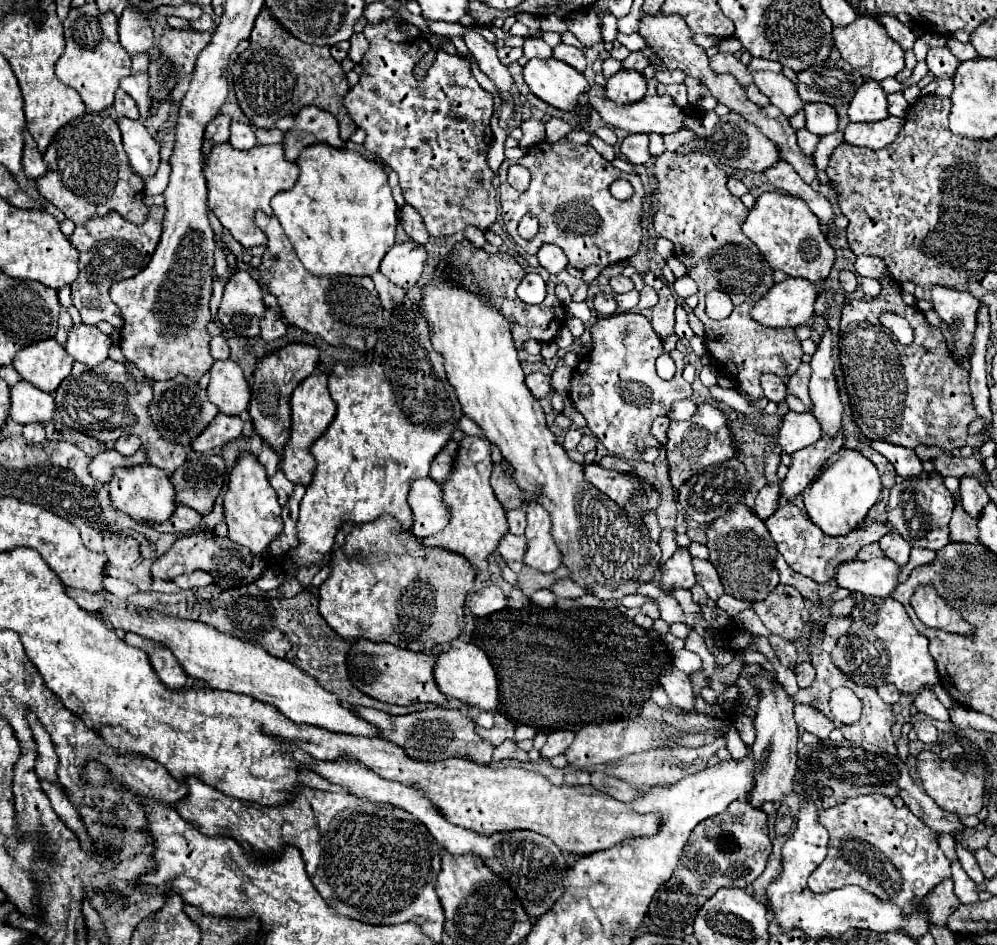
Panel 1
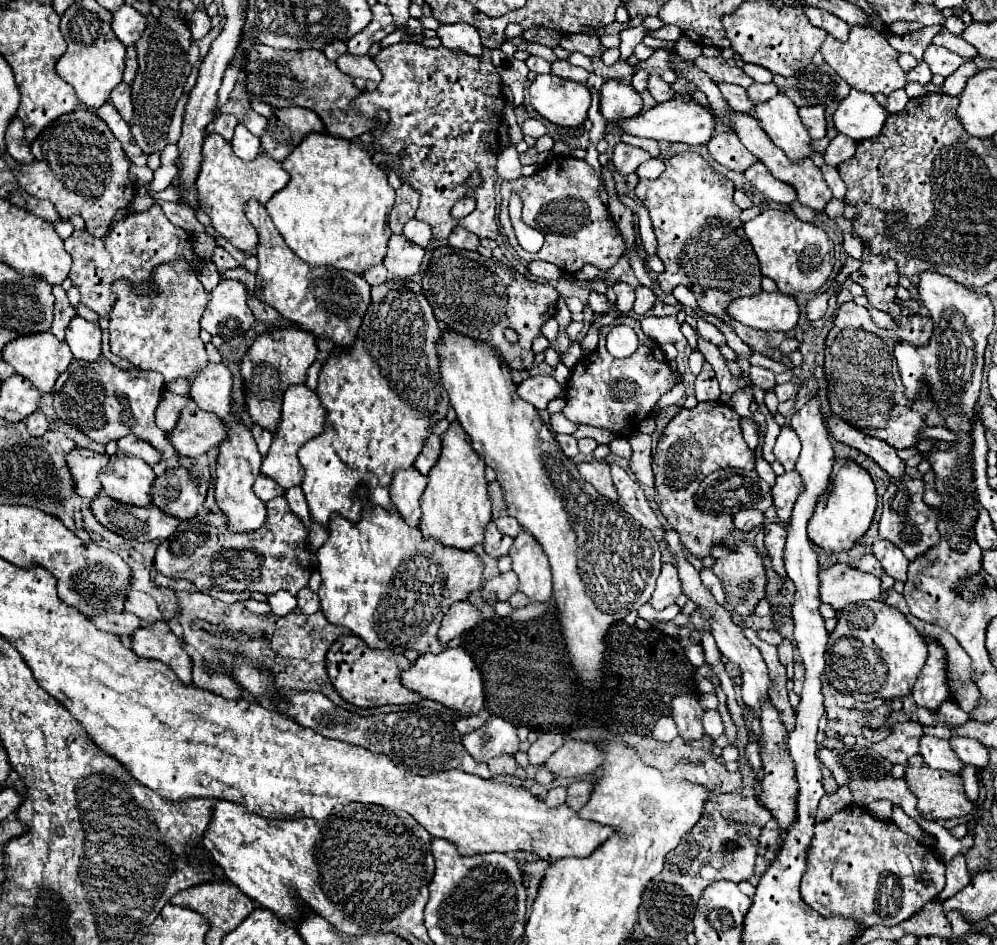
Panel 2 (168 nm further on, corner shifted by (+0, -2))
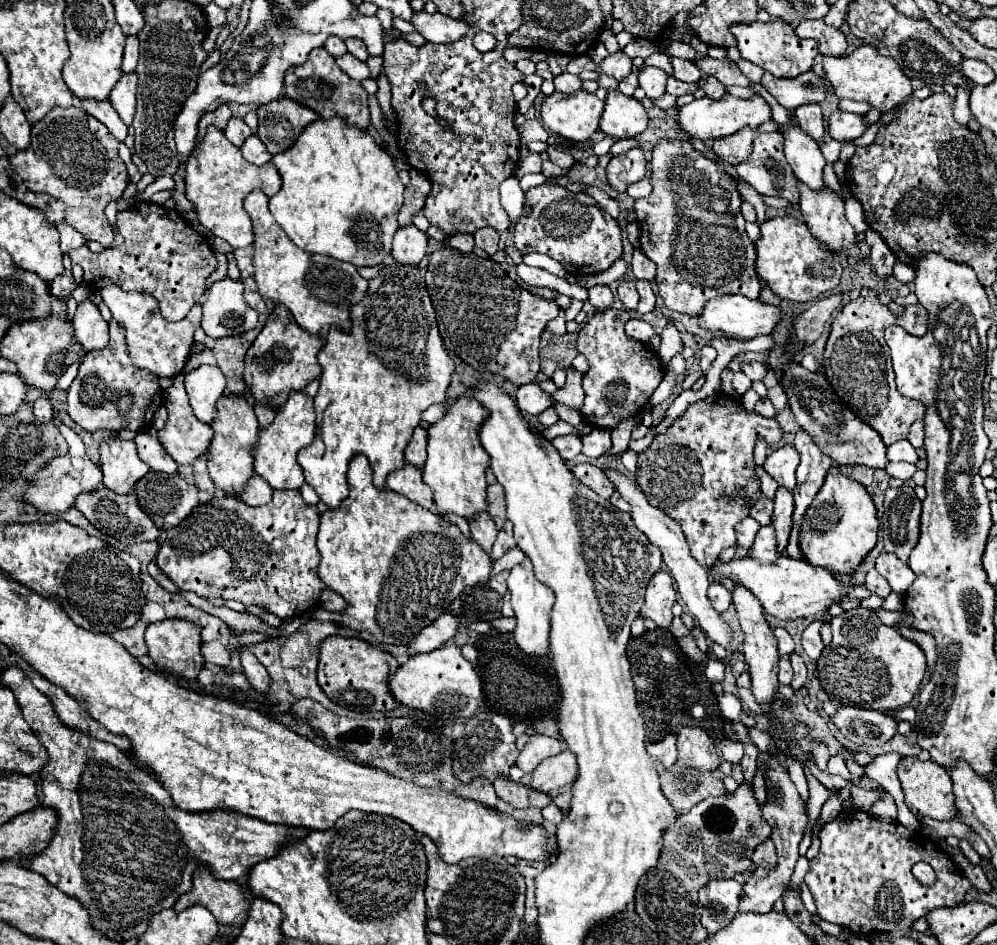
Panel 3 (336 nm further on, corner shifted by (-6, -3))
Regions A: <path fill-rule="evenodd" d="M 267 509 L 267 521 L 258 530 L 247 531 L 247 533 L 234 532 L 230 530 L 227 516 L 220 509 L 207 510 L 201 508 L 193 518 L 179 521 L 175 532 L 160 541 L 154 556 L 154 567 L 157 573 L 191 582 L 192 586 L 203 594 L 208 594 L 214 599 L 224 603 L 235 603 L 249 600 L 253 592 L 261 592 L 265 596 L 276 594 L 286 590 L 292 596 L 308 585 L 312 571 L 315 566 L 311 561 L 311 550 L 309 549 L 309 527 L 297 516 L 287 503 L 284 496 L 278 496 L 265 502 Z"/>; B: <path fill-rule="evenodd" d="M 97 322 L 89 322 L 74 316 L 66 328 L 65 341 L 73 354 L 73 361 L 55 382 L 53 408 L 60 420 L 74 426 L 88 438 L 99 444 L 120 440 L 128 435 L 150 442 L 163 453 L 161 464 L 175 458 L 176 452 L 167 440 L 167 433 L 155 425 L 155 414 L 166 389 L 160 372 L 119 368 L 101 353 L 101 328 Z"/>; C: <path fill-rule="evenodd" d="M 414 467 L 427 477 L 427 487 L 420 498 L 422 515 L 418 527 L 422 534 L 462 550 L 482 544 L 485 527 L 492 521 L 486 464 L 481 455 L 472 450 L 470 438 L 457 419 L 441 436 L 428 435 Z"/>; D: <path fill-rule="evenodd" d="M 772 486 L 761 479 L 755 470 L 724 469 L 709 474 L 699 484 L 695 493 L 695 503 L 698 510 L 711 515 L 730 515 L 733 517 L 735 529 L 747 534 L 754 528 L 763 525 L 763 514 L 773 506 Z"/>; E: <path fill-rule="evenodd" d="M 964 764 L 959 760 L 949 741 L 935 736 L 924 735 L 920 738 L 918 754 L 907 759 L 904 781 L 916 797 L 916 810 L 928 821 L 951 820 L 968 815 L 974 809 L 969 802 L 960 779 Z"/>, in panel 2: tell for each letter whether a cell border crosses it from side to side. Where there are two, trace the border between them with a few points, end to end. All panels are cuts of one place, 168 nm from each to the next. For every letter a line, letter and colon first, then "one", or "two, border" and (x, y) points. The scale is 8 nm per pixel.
A: one
B: two, border (102, 355), (90, 361), (87, 359), (74, 359)
C: two, border (440, 436), (438, 457), (426, 473), (426, 476)
D: two, border (763, 513), (754, 509), (740, 509), (731, 516)
E: two, border (918, 753), (931, 768), (938, 768), (959, 777)

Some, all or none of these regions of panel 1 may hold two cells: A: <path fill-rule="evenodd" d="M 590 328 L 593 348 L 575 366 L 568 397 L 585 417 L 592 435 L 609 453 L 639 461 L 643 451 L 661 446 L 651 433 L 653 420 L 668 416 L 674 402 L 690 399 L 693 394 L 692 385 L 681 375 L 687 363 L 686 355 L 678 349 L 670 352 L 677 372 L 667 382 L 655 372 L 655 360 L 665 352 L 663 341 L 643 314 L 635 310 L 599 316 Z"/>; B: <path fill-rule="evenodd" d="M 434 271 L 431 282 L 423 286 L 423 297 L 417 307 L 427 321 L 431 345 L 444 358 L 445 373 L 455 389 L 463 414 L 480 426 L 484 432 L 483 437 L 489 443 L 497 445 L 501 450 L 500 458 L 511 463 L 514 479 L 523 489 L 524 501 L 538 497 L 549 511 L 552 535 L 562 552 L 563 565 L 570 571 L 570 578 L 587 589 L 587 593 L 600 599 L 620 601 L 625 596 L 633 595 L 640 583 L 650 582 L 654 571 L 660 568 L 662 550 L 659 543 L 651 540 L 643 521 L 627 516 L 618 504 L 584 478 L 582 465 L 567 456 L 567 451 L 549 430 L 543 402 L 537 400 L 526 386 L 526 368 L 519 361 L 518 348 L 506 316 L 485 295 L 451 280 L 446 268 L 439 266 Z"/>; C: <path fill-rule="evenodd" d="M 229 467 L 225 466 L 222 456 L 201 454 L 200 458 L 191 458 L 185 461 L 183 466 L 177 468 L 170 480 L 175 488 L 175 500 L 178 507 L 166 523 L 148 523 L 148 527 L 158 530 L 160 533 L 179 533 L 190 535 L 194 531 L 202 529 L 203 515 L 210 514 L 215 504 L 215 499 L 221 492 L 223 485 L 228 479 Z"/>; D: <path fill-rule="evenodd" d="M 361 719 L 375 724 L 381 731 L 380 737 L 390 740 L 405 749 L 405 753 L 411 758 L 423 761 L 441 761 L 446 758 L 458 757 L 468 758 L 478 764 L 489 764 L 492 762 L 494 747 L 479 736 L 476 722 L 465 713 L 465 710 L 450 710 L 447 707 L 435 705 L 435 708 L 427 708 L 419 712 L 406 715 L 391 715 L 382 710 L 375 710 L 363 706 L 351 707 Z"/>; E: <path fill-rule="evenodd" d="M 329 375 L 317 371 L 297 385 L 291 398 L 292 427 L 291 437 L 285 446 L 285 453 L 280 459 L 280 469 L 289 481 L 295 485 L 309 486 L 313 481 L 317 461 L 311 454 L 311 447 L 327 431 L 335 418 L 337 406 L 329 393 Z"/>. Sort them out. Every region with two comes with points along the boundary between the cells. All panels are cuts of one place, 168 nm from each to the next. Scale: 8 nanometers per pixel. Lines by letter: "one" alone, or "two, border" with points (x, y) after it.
A: one
B: one
C: two, border (178, 505), (188, 505), (202, 515)
D: one
E: one

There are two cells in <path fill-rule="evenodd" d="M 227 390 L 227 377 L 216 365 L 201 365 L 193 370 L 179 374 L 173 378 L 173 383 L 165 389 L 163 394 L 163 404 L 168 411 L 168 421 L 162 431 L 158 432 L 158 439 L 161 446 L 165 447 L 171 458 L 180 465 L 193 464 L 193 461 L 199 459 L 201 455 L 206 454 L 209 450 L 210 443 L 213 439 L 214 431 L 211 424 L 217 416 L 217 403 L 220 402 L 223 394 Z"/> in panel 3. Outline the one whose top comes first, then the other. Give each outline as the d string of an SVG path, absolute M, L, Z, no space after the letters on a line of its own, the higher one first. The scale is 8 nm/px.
M201 365L184 372L184 386L189 404L199 421L212 423L217 416L217 403L227 390L227 377L216 365Z
M179 374L173 378L173 383L165 389L163 394L163 404L168 411L168 421L162 431L158 432L158 439L161 446L165 447L171 458L180 465L193 464L201 455L209 450L213 439L214 431L211 424L203 423L197 419L193 413L189 397L184 386L184 374Z

